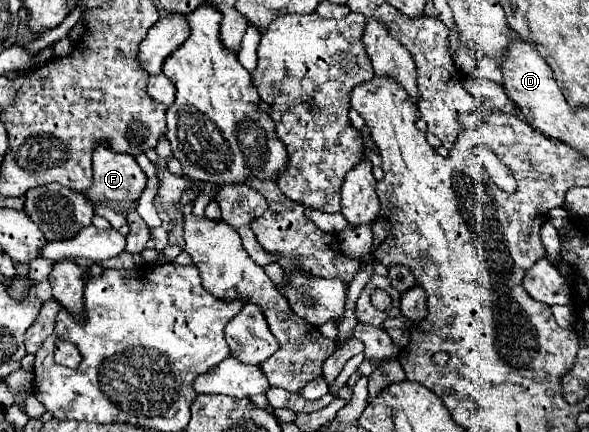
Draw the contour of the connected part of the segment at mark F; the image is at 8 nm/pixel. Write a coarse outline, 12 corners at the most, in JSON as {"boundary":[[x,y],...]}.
{"boundary":[[95,148],[91,202],[137,202],[147,176],[133,156]]}

